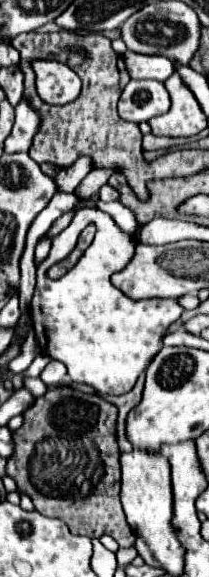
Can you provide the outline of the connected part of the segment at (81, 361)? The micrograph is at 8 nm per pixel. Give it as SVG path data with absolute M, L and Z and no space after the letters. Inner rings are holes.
M81 208L75 212L73 222L53 238L49 256L37 266L37 286L29 306L37 344L43 354L67 366L67 374L73 382L87 384L101 394L119 396L131 392L137 378L159 352L167 328L183 314L183 306L177 300L133 300L111 284L111 274L123 270L131 262L135 246L135 236L123 232L107 212ZM87 224L97 226L93 244L65 276L49 280L45 272L75 248L77 238Z

